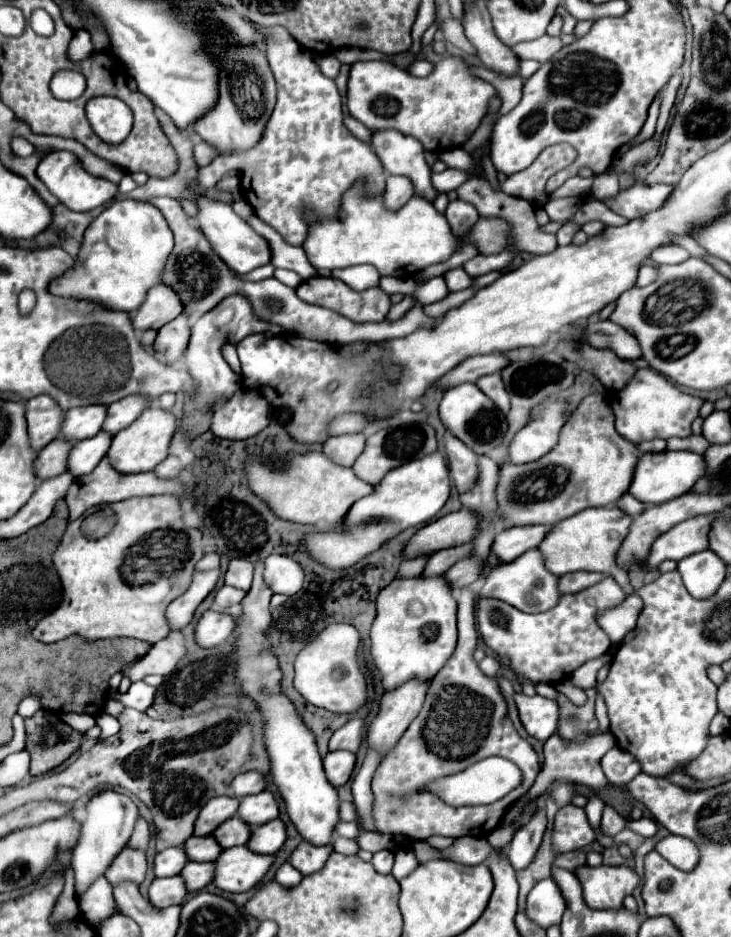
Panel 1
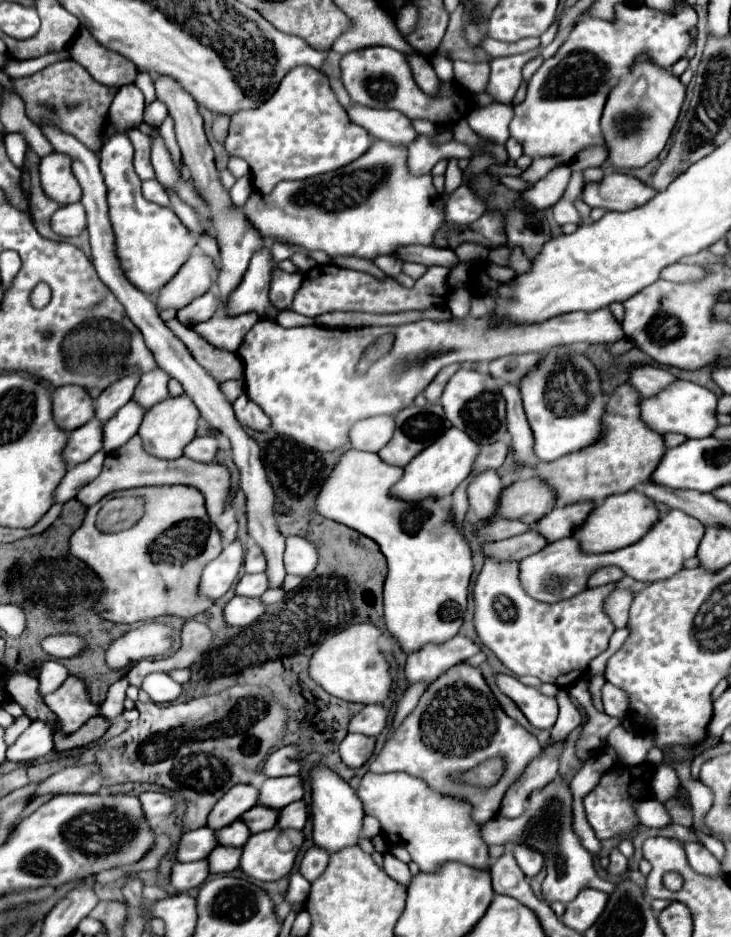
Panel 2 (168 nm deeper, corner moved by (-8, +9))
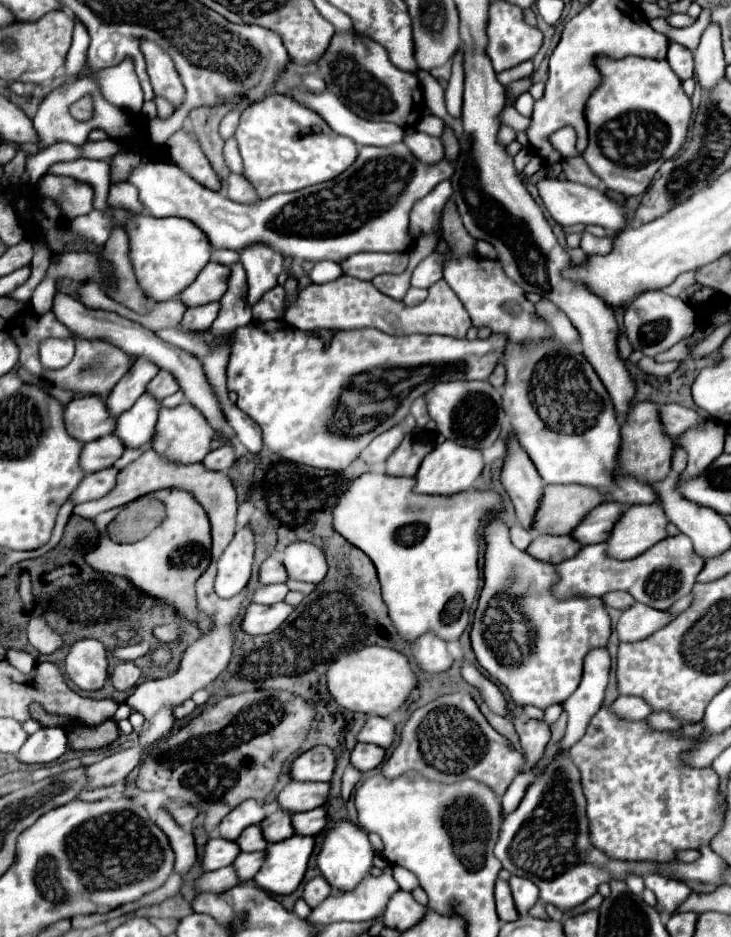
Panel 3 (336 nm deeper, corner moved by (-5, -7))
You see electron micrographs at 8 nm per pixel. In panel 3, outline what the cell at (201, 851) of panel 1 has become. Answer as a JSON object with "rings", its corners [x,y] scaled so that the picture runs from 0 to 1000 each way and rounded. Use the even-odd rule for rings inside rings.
{"rings":[[[353,882],[337,884],[323,899],[328,901],[331,909],[356,909],[356,907],[364,907],[364,903],[367,903],[364,896],[358,894],[358,888]]]}

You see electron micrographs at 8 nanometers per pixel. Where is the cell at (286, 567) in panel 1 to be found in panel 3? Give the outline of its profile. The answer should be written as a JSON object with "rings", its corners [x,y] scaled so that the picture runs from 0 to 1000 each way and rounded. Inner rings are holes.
{"rings":[[[402,578],[389,587],[389,606],[394,617],[435,623],[446,615],[443,589],[421,578]]]}

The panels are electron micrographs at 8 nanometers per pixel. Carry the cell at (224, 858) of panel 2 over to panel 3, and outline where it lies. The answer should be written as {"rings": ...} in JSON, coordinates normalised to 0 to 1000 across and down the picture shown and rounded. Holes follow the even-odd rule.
{"rings":[[[345,909],[345,911],[328,911],[317,926],[323,926],[323,935],[337,941],[337,939],[345,939],[347,933],[356,928],[356,922],[361,918],[361,909]]]}

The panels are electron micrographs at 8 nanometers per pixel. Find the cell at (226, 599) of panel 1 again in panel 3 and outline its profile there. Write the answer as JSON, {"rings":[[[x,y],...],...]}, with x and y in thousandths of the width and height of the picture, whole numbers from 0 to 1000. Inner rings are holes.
{"rings":[[[369,623],[369,625],[356,625],[347,636],[345,636],[345,642],[350,645],[378,645],[378,642],[386,642],[389,636],[394,632],[394,625],[391,623]]]}

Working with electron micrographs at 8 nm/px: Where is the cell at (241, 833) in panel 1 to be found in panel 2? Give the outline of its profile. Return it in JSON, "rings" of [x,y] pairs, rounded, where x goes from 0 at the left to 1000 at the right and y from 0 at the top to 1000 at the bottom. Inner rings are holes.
{"rings":[[[352,858],[349,862],[343,862],[343,867],[332,869],[332,875],[338,875],[338,882],[343,882],[343,888],[349,890],[349,888],[376,884],[376,879],[382,875],[382,867],[384,864],[373,864],[373,862]]]}

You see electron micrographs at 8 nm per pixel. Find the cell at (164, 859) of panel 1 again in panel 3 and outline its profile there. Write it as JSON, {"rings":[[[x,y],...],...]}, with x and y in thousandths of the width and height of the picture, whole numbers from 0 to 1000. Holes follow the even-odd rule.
{"rings":[[[287,894],[279,905],[279,916],[276,916],[276,928],[298,928],[306,924],[315,924],[323,914],[328,911],[328,905],[323,899],[304,896],[304,894]]]}

